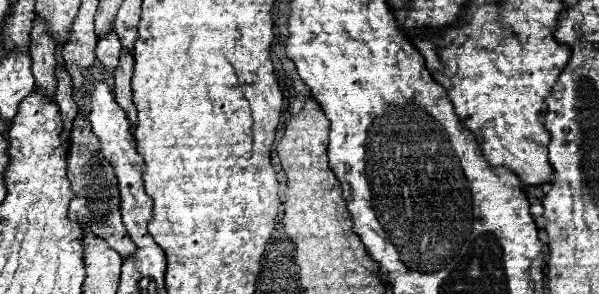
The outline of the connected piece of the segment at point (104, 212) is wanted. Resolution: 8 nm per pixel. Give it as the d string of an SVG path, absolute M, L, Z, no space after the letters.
M78 116L72 132L70 132L72 148L70 148L70 162L68 162L68 178L70 178L70 188L74 190L74 200L70 202L70 220L80 222L88 230L92 230L96 236L104 238L108 246L112 246L122 258L130 256L136 248L134 242L130 240L124 224L122 224L122 214L120 214L120 196L118 196L118 182L114 176L114 168L110 166L108 160L102 158L100 154L100 142L90 130L90 120Z

